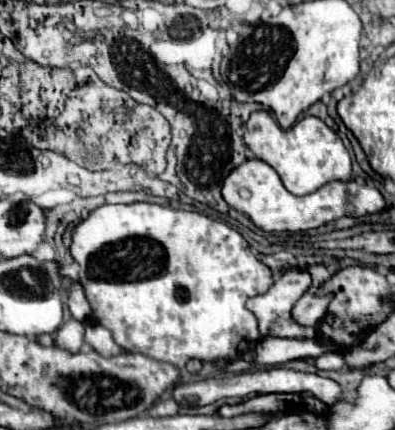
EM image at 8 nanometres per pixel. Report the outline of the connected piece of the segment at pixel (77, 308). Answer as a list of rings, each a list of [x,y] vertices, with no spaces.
[[[71,283],[71,287],[69,287],[69,311],[79,321],[85,321],[89,317],[89,303],[87,303],[79,283]]]

